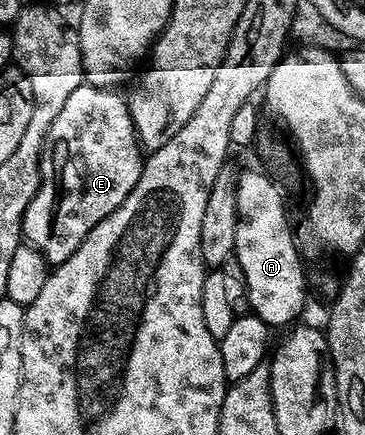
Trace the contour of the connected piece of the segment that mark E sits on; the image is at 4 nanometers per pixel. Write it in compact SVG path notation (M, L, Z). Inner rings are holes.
M88 84L75 88L45 137L45 147L41 150L41 183L21 221L24 241L37 250L46 263L65 262L83 244L95 224L127 200L131 188L135 188L139 180L142 165L143 147L137 140L128 101L109 88Z

